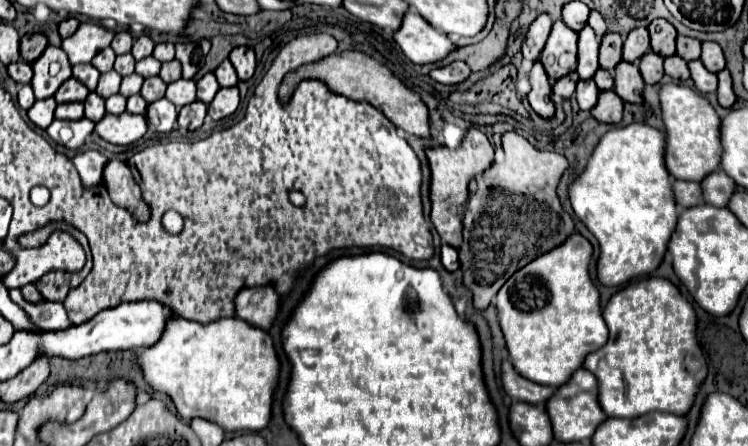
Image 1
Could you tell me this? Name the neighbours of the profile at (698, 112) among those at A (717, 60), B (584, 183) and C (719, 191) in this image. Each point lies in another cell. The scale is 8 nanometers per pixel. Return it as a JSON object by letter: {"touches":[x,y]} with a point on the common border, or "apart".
{"A":"apart","B":{"touches":[663,156]},"C":{"touches":[708,174]}}

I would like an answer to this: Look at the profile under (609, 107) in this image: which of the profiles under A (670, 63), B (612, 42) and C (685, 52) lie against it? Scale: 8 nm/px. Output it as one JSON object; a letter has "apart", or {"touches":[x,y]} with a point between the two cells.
{"A":"apart","B":"apart","C":"apart"}

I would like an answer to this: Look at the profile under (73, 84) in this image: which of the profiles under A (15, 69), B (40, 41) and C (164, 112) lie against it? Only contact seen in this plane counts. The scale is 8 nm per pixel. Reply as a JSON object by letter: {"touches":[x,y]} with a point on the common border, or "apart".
{"A":"apart","B":"apart","C":"apart"}

